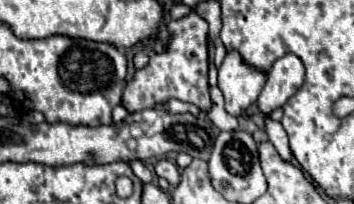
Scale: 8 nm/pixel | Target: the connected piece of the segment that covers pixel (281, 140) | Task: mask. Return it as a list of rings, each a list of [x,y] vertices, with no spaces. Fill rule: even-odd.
[[[266,116],[266,134],[268,140],[274,144],[274,148],[278,150],[278,154],[282,156],[284,162],[292,162],[292,150],[288,146],[288,134],[284,132],[280,122],[272,122],[270,116]]]

